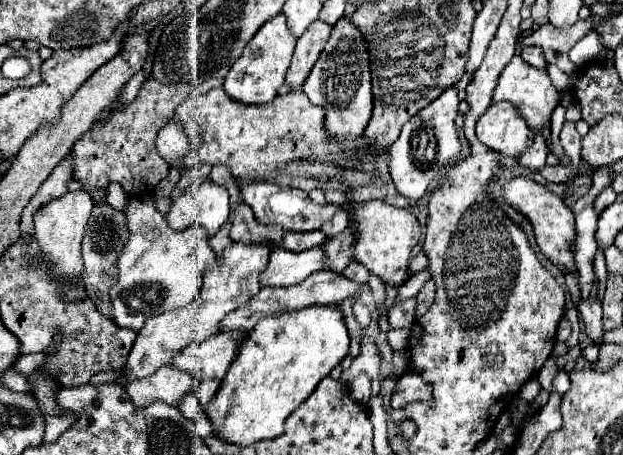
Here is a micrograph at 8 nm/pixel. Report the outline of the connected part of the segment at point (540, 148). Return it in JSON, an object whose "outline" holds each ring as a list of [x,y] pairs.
{"outline":[[[537,133],[535,143],[531,145],[531,149],[527,149],[527,153],[523,153],[523,157],[515,157],[521,165],[531,167],[531,169],[541,169],[545,165],[545,157],[549,153],[547,147],[547,139],[543,137],[543,133]]]}

